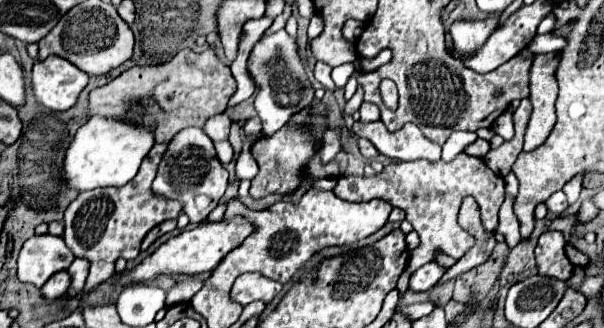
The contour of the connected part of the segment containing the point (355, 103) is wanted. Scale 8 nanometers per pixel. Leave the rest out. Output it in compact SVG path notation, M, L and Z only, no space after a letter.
M359 88L357 90L357 94L345 104L345 110L343 110L343 116L351 116L351 114L355 114L357 110L359 110L359 106L361 106L361 102L363 102L363 90Z

